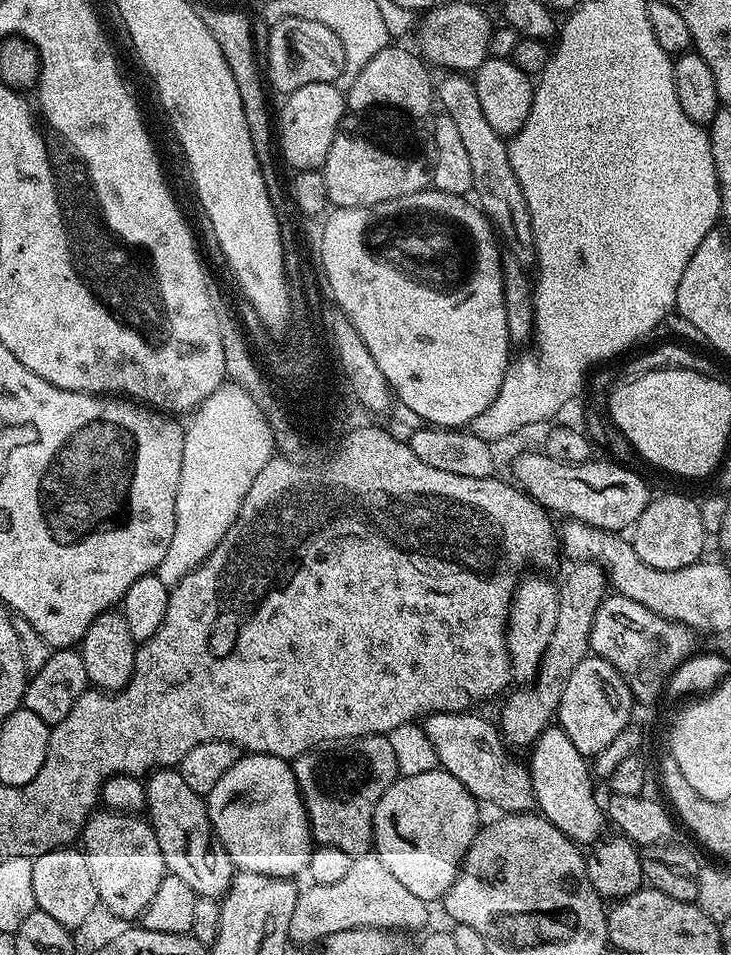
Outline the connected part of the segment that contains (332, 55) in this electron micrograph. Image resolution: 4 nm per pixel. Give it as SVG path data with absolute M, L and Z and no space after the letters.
M286 16L284 20L271 25L266 80L271 87L273 84L280 94L302 90L302 86L310 86L310 82L336 84L343 69L342 42L338 34L330 30L330 26L322 26L322 22L297 16Z

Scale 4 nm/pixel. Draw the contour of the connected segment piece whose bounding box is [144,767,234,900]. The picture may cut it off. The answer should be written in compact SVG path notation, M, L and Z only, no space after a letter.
M175 767L155 769L147 777L144 789L148 799L146 816L158 838L165 869L187 882L197 896L211 900L223 898L232 885L234 865L212 828L205 797L194 794Z

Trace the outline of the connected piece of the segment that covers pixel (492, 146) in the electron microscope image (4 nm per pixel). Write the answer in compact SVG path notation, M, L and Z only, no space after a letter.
M448 74L444 81L439 81L434 96L442 107L443 115L449 116L458 126L458 134L462 138L470 157L470 174L474 177L472 192L475 203L481 212L492 221L495 231L502 239L503 245L518 262L525 266L536 263L536 243L534 230L530 222L530 206L526 206L526 194L522 194L522 186L518 186L518 174L514 174L514 166L510 166L510 154L505 137L499 136L486 122L486 113L478 103L475 83L464 74Z

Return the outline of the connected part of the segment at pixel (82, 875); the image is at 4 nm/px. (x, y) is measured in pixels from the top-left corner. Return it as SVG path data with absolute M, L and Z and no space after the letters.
M76 846L55 848L35 857L32 865L34 866L34 898L37 909L50 914L50 918L54 918L54 922L58 922L63 928L73 930L81 926L90 910L94 909L98 903L94 890L94 874L90 874L90 862L85 858L83 851Z

